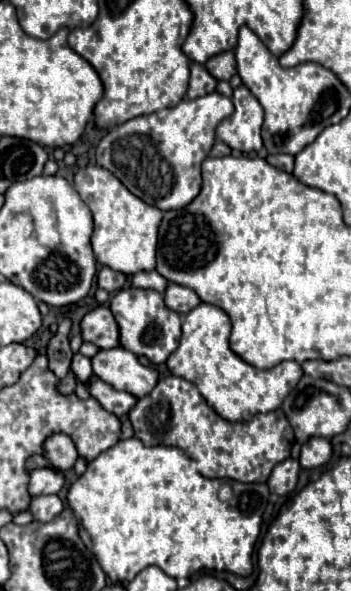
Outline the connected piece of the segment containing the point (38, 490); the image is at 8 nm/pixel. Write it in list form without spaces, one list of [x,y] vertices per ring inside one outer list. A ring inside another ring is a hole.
[[[37,468],[31,472],[31,480],[29,480],[29,494],[35,496],[43,496],[43,494],[57,494],[63,486],[65,478],[63,474],[53,472],[51,468]]]

